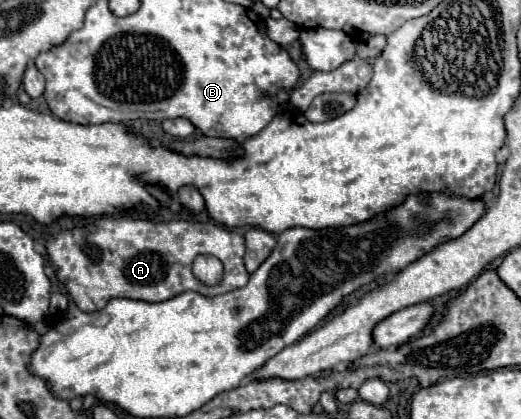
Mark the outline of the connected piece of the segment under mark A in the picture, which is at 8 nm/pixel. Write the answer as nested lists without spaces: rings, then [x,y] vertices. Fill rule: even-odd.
[[[101,216],[91,228],[61,230],[57,236],[49,238],[45,246],[57,280],[67,288],[69,296],[83,312],[101,310],[117,296],[143,302],[165,302],[183,292],[199,292],[213,298],[245,286],[249,280],[243,264],[243,234],[193,218],[153,222],[127,216]],[[197,254],[211,254],[223,262],[225,276],[217,286],[209,288],[191,274],[191,264]]]

